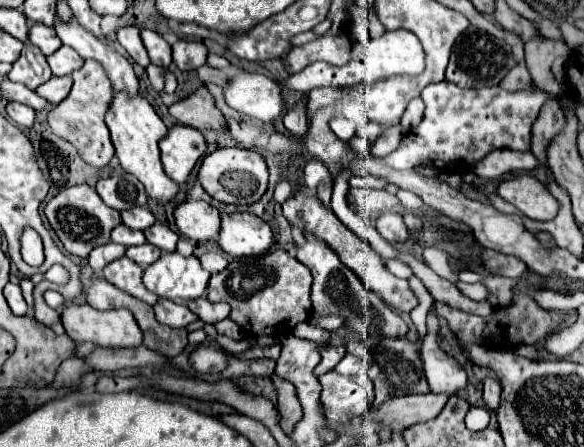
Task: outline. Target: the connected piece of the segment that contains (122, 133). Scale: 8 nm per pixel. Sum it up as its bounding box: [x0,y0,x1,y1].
[105,95,179,205]

